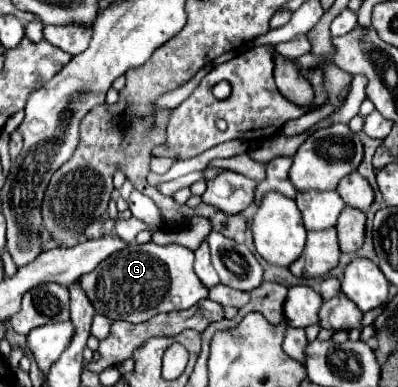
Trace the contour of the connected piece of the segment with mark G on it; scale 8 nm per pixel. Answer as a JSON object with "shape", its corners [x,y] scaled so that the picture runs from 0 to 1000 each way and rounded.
{"shape":[[[327,628],[307,649],[276,659],[266,674],[256,674],[231,705],[201,716],[206,747],[226,767],[236,798],[281,829],[322,829],[322,835],[357,835],[372,829],[377,819],[397,809],[422,809],[422,804],[452,804],[452,798],[477,798],[497,778],[523,767],[523,747],[508,736],[508,726],[492,716],[487,695],[487,654],[457,633],[392,633],[392,628]]]}

